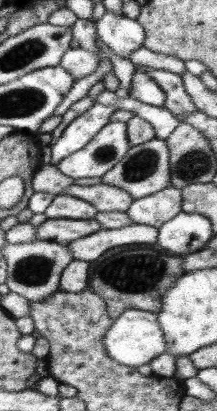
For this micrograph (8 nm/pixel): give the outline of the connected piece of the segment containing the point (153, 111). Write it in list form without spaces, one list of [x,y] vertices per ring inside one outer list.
[[[106,89],[96,98],[95,103],[104,104],[108,108],[114,108],[115,111],[132,112],[135,116],[147,120],[153,126],[155,137],[160,140],[166,140],[180,121],[165,107],[143,104],[140,100],[134,100],[130,95],[128,97],[118,97],[116,92]]]

